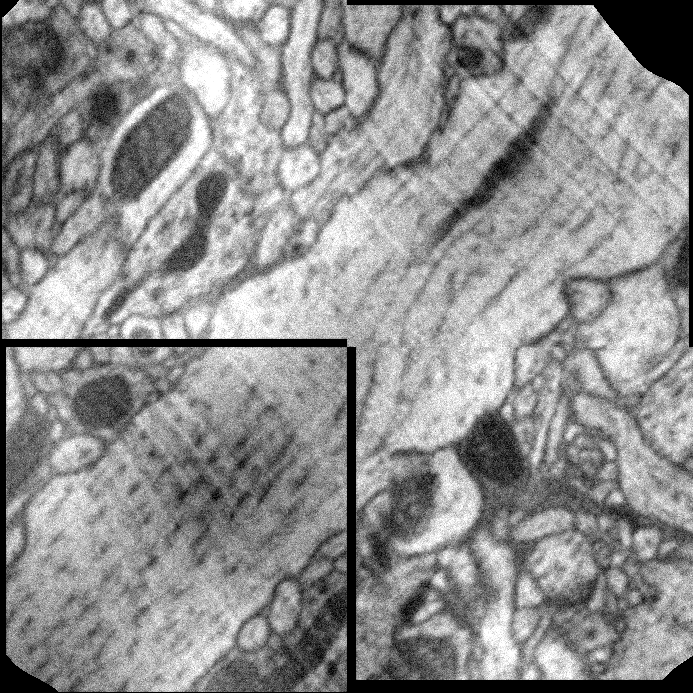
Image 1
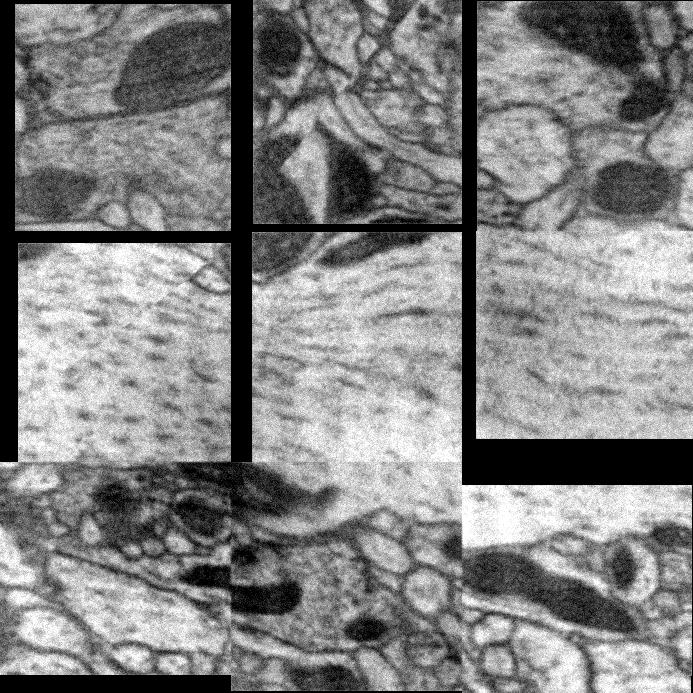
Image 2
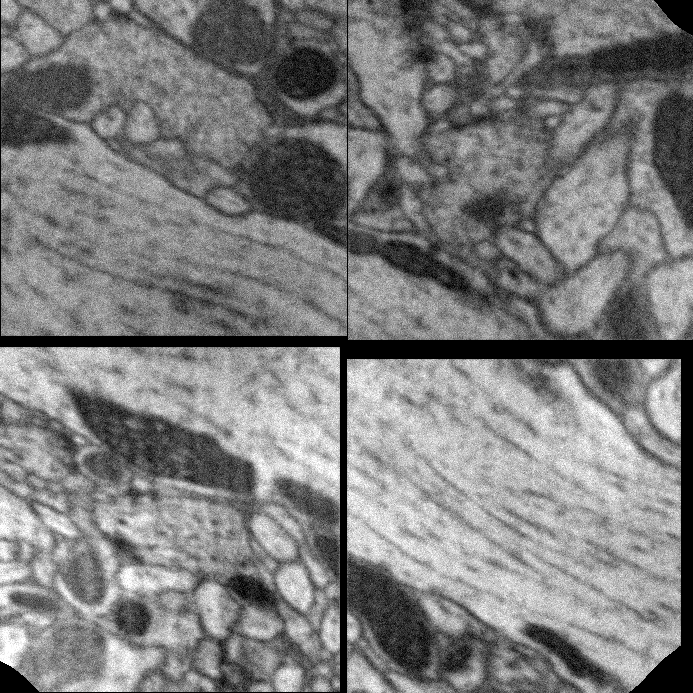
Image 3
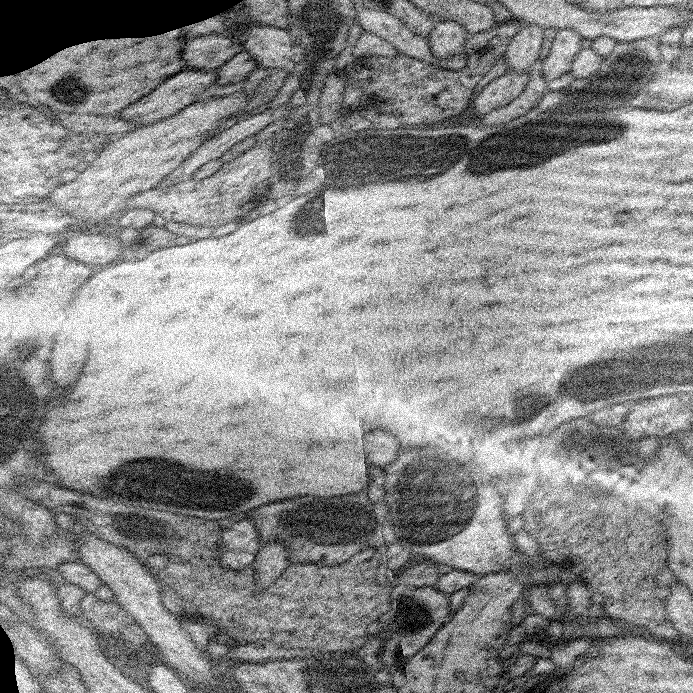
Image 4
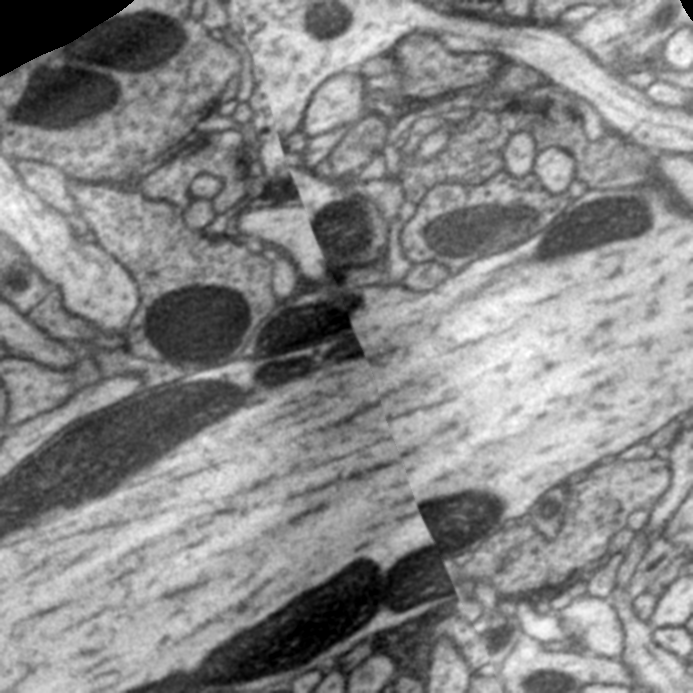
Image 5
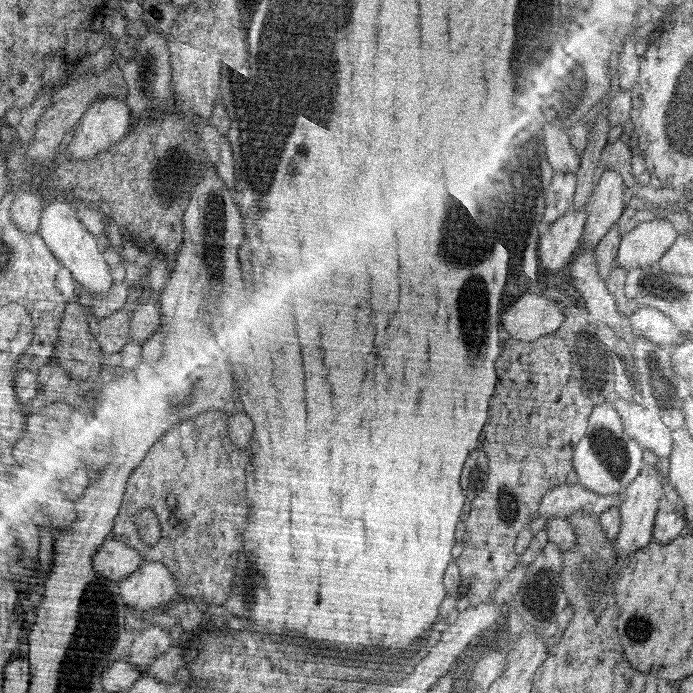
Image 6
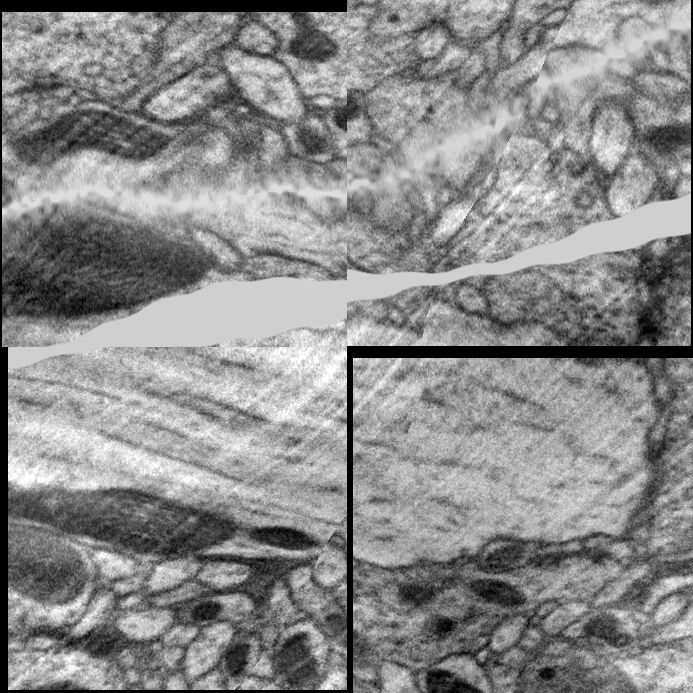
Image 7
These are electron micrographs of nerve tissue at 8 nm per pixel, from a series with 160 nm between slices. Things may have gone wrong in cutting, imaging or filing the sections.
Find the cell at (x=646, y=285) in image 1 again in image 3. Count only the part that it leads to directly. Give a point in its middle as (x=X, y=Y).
(x=583, y=202)

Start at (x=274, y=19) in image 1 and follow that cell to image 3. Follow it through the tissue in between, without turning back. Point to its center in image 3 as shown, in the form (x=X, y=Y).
(x=287, y=683)

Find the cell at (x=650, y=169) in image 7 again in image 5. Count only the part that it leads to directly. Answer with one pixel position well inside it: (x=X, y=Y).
(x=554, y=167)

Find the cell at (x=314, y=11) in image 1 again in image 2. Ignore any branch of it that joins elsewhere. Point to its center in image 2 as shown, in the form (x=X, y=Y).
(x=461, y=643)

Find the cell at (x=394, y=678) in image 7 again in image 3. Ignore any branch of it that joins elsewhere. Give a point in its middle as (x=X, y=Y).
(x=6, y=642)

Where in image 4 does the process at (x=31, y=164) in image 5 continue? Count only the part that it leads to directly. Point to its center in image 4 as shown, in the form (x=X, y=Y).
(x=683, y=612)

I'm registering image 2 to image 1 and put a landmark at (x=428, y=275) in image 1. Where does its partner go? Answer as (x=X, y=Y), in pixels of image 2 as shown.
(x=456, y=354)

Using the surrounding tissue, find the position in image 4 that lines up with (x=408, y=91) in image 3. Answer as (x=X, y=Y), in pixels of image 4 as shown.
(x=508, y=601)

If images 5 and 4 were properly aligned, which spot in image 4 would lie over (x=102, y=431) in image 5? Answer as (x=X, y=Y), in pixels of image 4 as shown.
(x=690, y=369)

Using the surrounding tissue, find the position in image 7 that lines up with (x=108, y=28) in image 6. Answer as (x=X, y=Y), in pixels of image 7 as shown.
(x=58, y=81)

